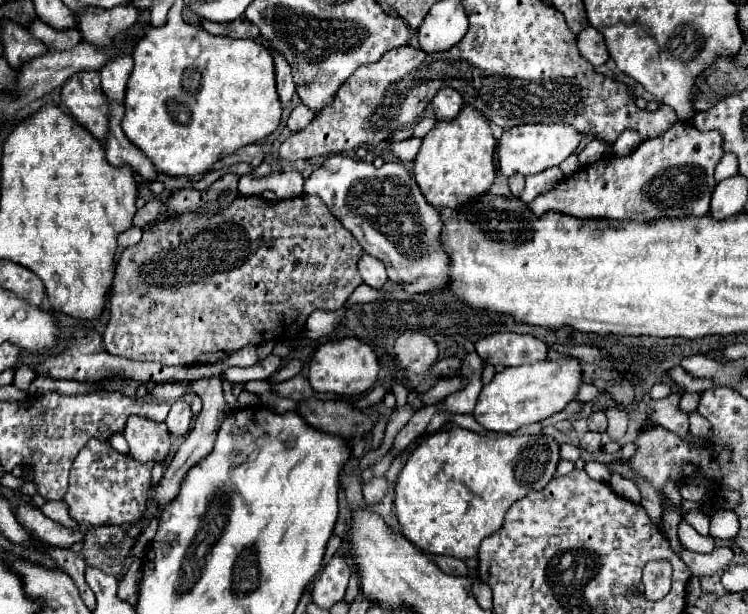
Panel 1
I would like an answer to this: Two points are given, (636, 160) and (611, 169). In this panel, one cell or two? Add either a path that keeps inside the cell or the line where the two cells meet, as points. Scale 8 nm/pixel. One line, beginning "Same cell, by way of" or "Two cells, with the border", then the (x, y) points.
Same cell, by way of (632, 165), (611, 165)

